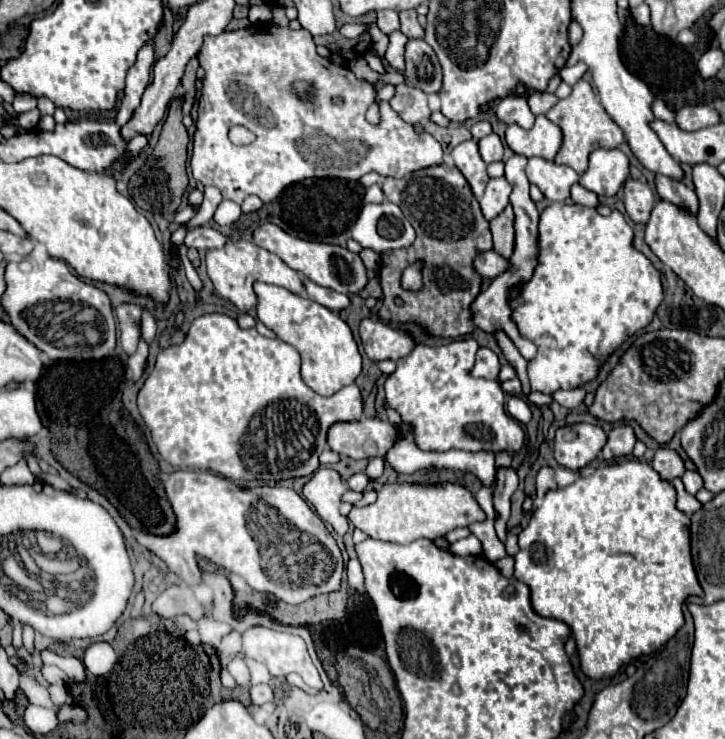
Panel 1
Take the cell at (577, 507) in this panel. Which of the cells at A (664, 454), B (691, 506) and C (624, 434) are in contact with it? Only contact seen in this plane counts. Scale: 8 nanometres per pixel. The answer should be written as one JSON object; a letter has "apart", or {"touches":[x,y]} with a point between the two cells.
{"A":{"touches":[658,472]},"B":{"touches":[676,501]},"C":{"touches":[616,460]}}

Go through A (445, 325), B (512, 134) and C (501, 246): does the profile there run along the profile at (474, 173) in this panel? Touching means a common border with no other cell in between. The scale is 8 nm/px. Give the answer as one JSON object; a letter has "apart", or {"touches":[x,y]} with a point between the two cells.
{"A":{"touches":[465,180]},"B":"apart","C":"apart"}

